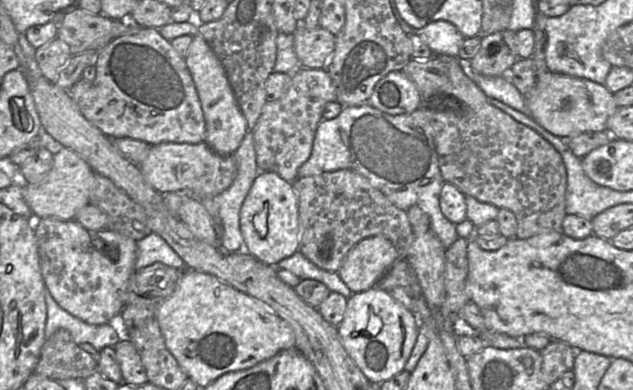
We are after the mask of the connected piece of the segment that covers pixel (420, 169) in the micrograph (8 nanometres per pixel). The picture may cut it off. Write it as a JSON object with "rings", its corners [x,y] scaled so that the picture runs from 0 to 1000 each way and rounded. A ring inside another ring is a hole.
{"rings":[[[577,264],[566,272],[542,274],[539,290],[528,305],[523,308],[509,305],[502,318],[496,349],[490,403],[485,408],[485,413],[482,413],[474,426],[474,431],[471,433],[469,451],[471,456],[479,456],[479,454],[504,449],[513,441],[532,438],[539,433],[550,433],[577,454],[589,479],[602,490],[626,531],[629,531],[637,541],[643,544],[645,536],[652,526],[662,528],[678,554],[679,587],[689,600],[689,605],[694,610],[703,638],[709,636],[725,610],[739,613],[749,605],[750,600],[752,585],[739,562],[720,577],[711,569],[697,544],[694,508],[695,508],[695,490],[703,464],[697,449],[697,438],[694,431],[692,397],[689,390],[682,344],[679,341],[679,323],[673,292],[665,277],[660,277],[652,290],[643,295],[616,295],[591,277],[583,264]]]}

